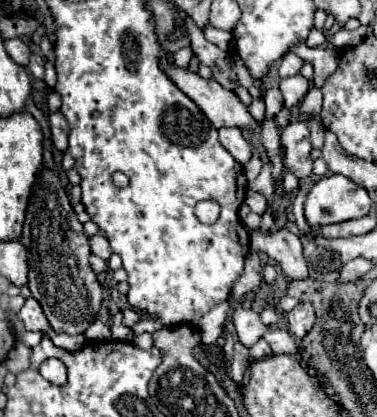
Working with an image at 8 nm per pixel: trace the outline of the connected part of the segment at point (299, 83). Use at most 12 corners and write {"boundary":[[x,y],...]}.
{"boundary":[[303,75],[283,79],[283,105],[291,109],[303,101],[311,81]]}

